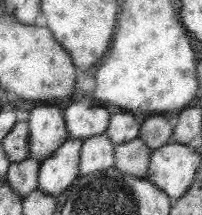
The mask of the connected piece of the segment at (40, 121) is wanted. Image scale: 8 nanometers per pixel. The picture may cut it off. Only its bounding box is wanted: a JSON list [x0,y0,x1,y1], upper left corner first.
[29,103,68,163]

